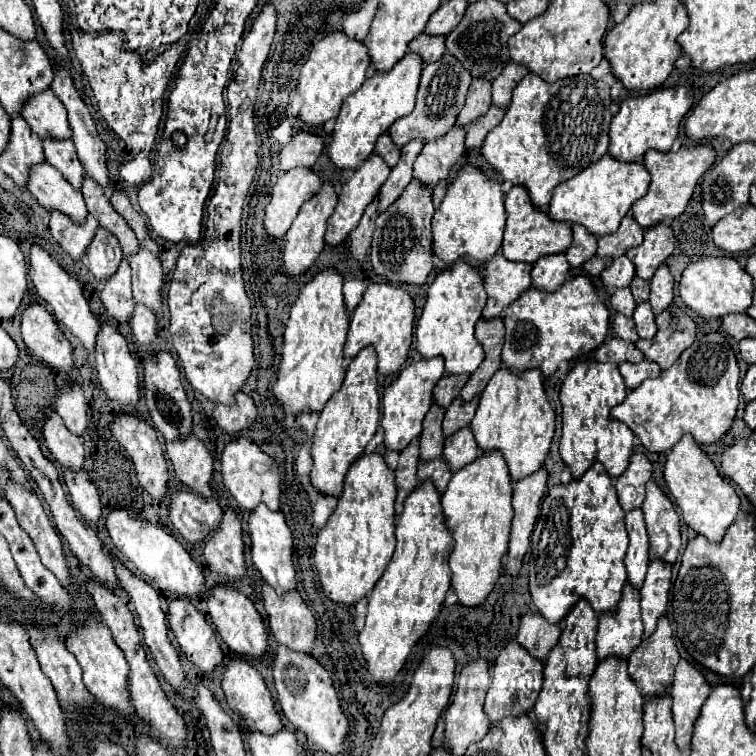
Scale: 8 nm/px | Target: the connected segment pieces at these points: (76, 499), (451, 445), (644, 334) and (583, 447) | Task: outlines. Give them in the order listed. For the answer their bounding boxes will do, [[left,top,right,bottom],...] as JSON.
[[64,470,102,524],[444,428,478,472],[634,302,656,338],[560,360,634,478]]

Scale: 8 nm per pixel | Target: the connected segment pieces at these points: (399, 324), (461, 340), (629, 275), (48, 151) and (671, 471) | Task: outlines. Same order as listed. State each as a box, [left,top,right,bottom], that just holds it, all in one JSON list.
[[344,282,414,374],[416,260,486,374],[600,256,634,288],[44,140,84,192],[664,436,740,540]]

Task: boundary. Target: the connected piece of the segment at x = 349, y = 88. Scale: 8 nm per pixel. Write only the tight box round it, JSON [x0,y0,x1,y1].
[298,32,370,126]

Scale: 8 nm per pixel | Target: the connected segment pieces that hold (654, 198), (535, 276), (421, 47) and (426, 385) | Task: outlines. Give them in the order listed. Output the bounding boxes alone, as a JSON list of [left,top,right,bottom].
[[632,144,716,228],[532,254,570,292],[408,32,446,64],[380,358,444,452]]

